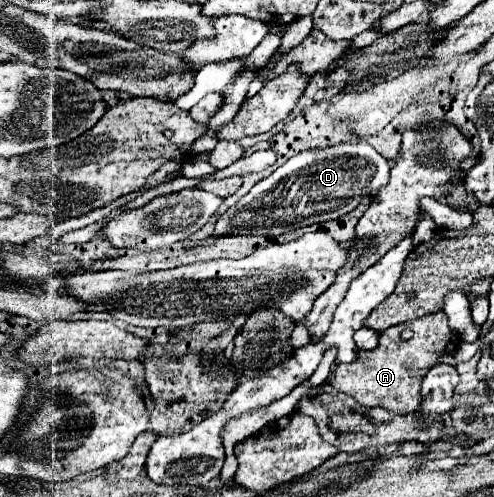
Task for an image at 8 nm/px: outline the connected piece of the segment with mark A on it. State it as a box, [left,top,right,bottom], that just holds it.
[329,312,459,414]

